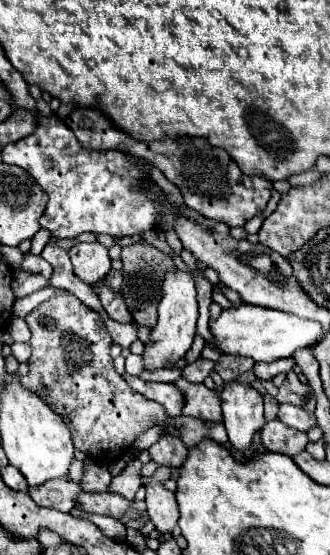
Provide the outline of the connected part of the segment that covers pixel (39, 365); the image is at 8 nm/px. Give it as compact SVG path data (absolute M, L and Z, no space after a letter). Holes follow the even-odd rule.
M60 292L52 296L50 300L42 302L38 308L34 308L26 316L26 322L32 332L32 338L30 338L32 356L28 360L30 372L26 376L18 376L18 380L22 388L30 392L34 390L56 414L62 416L64 424L70 428L74 436L74 446L82 450L88 458L98 460L102 464L110 464L112 460L122 456L122 452L126 452L128 446L132 446L132 442L136 440L140 432L168 418L164 408L158 402L150 402L142 394L130 390L126 380L116 372L112 356L110 356L112 340L110 340L110 332L106 324L102 322L98 312L86 308L72 292ZM42 316L50 316L56 322L56 328L40 326Z

